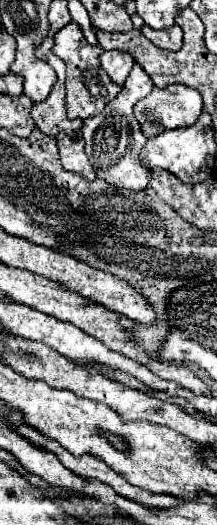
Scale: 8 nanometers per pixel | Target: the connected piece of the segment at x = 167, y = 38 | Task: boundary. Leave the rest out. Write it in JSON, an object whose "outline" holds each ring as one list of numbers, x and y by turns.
{"outline":[[144,25,142,33,161,49,178,51,182,47,182,29,180,27,156,30,148,27,148,25]]}

